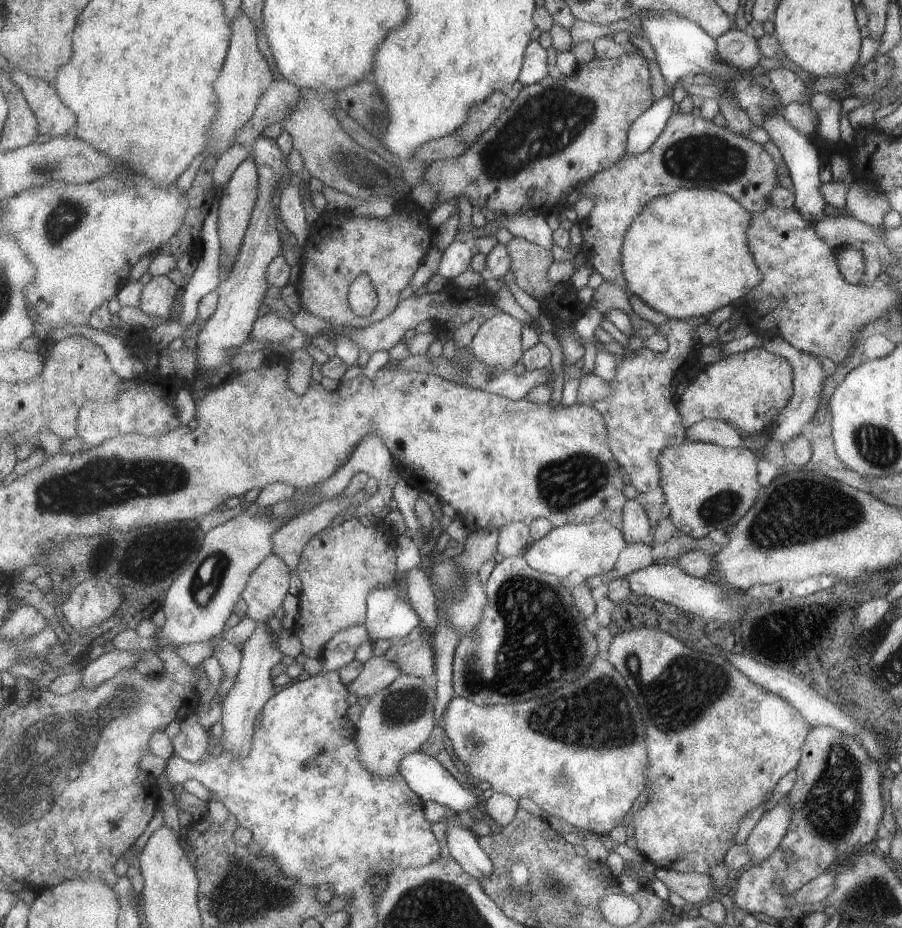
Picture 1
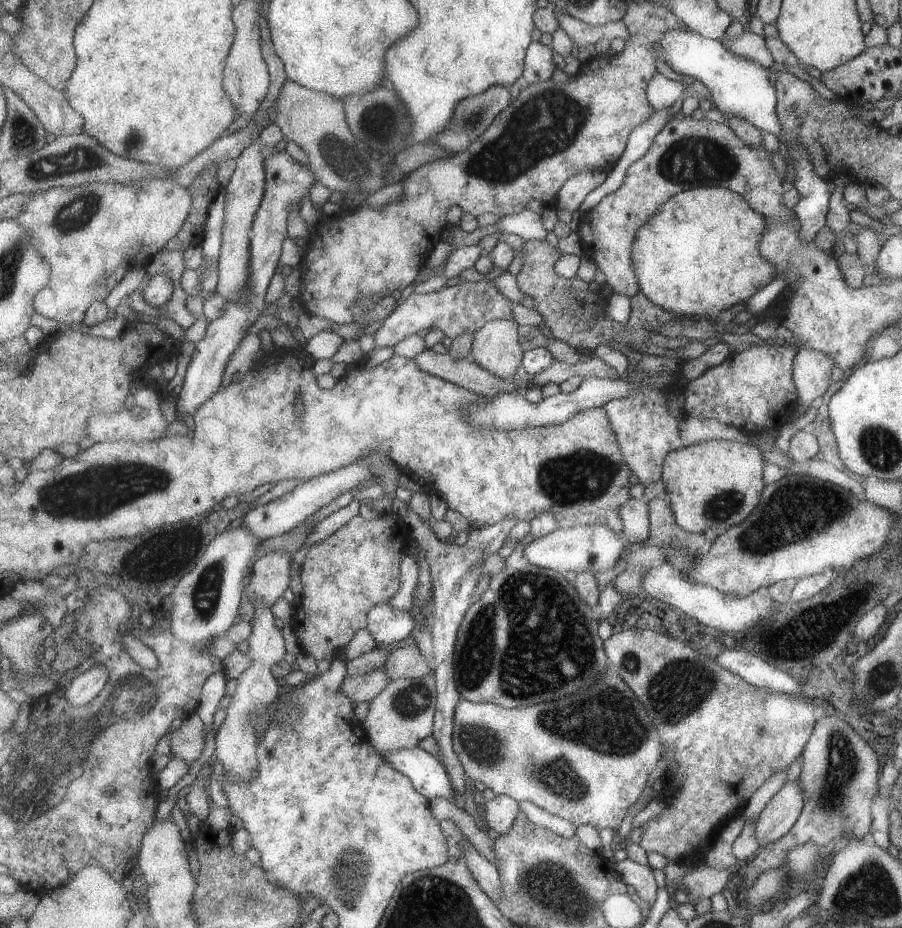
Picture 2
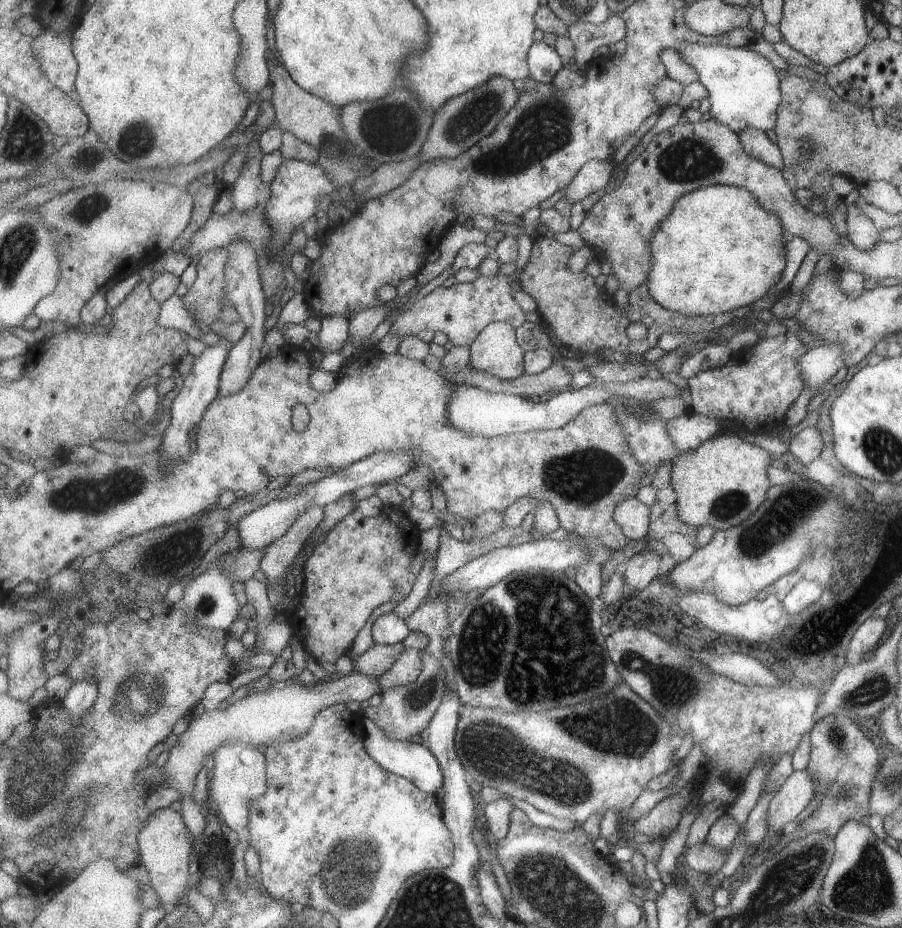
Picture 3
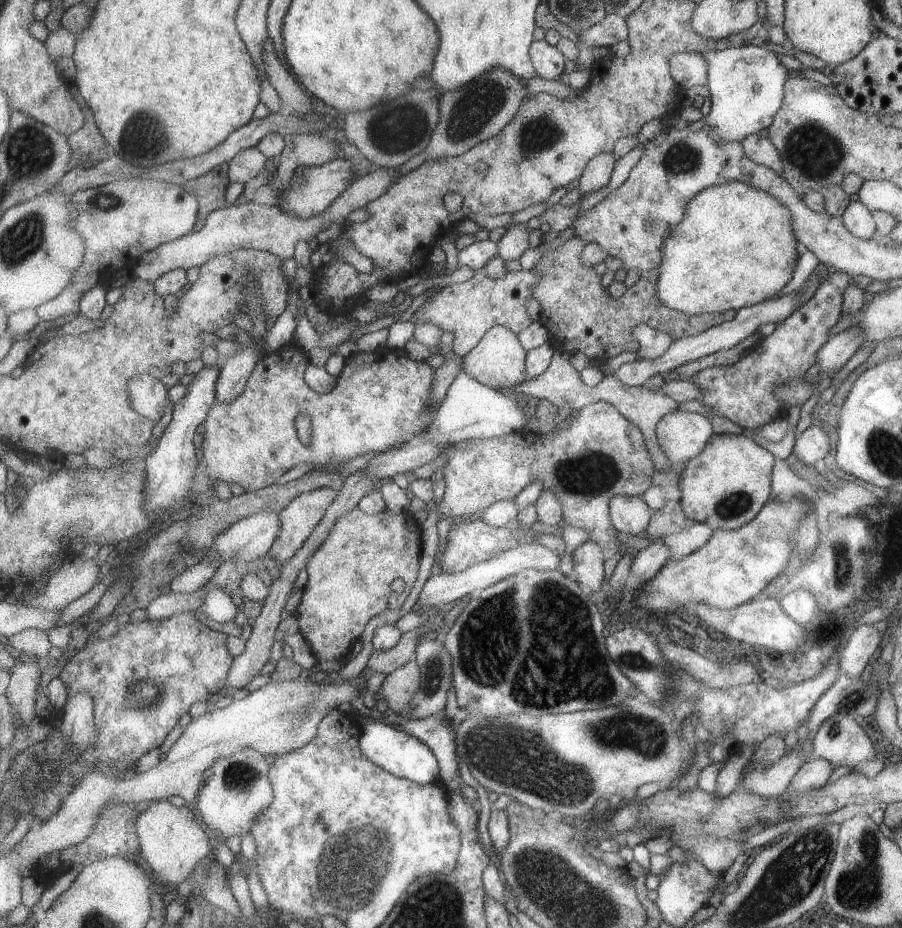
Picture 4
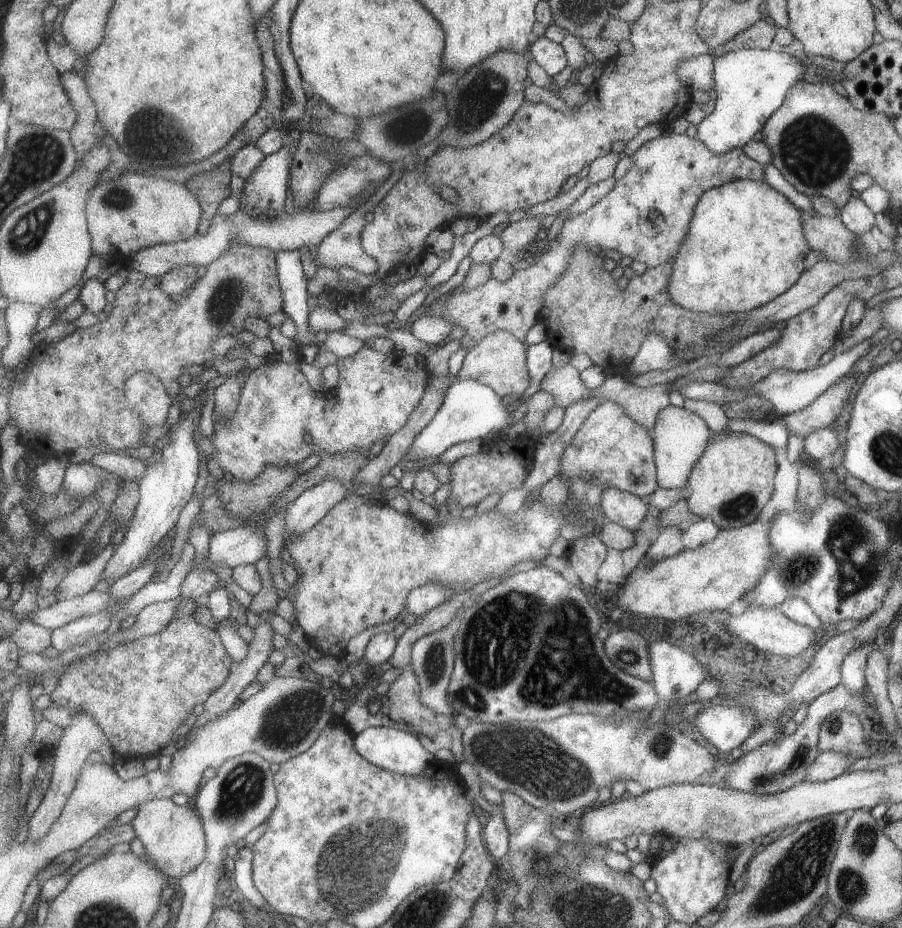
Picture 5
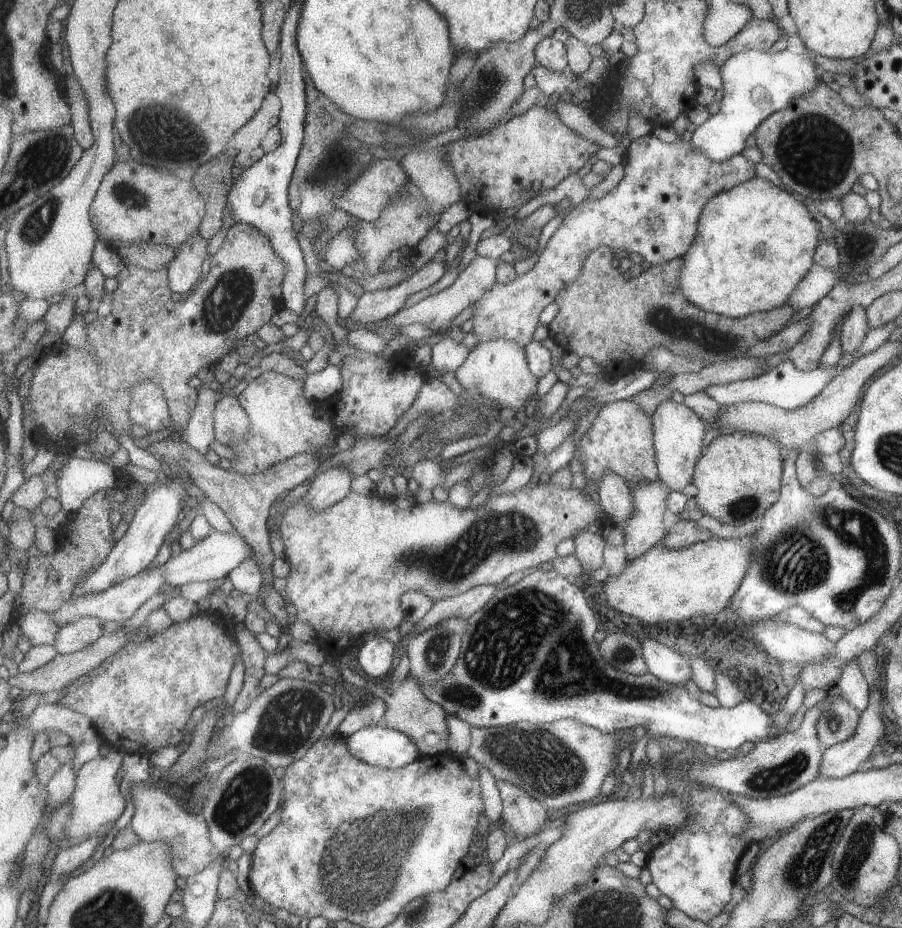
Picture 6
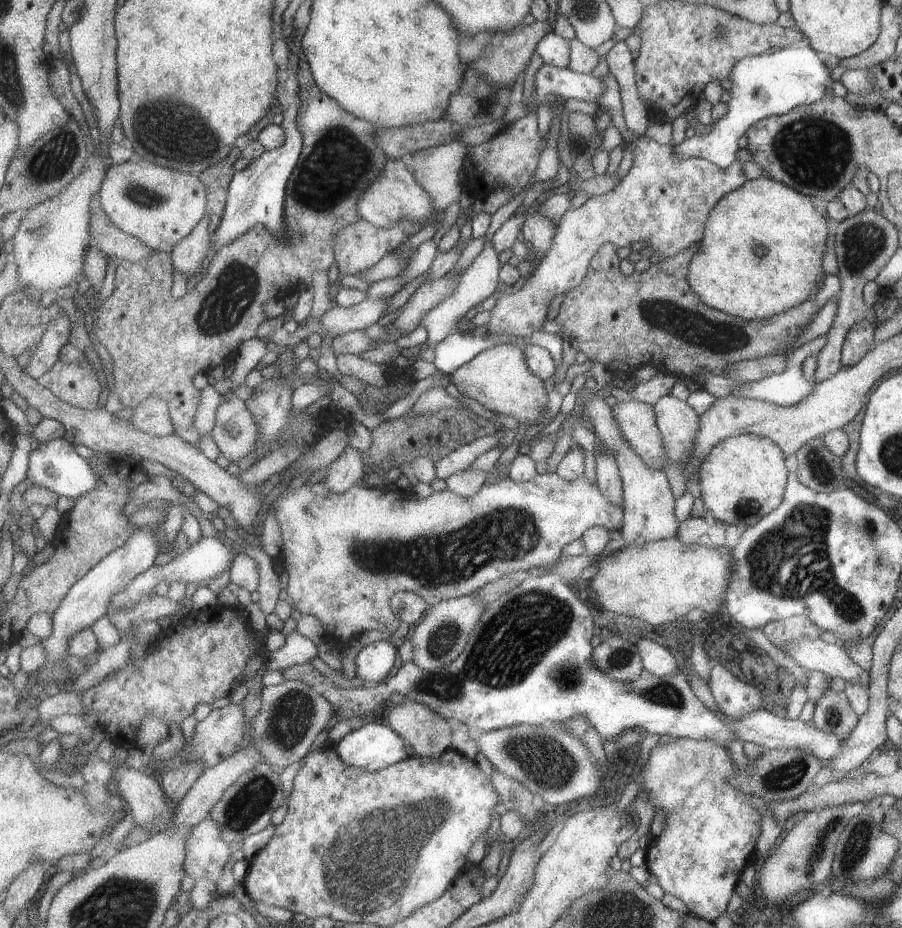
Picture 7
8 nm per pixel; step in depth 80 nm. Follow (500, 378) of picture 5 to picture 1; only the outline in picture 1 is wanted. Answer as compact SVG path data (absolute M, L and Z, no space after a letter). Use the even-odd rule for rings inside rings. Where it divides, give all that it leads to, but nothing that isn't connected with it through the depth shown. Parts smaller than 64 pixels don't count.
M499 313L479 327L471 344L472 353L488 365L513 370L524 355L521 346L523 328L525 326L521 320L507 313Z

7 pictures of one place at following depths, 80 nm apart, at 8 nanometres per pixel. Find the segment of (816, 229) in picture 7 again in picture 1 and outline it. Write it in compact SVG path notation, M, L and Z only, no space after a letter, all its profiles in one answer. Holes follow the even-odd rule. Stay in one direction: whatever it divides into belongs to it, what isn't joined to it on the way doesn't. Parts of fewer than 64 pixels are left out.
M689 187L652 199L636 215L624 235L620 259L624 279L632 294L670 319L708 316L722 306L743 299L762 280L762 272L748 248L750 214L727 193Z

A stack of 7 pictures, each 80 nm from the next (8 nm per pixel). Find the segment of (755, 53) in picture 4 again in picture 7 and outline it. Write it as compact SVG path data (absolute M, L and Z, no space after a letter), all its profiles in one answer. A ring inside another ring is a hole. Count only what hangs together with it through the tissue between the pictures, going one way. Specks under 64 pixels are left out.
M809 45L795 48L783 47L761 55L744 56L734 64L730 72L730 78L728 79L731 83L730 100L726 103L728 111L720 119L712 122L713 129L709 134L693 136L675 145L673 147L674 156L680 160L691 157L705 159L722 169L729 167L734 162L735 153L739 150L737 140L751 124L757 123L759 119L771 115L782 115L799 105L808 105L821 99L826 94L825 89L829 88L832 83L829 79L830 70L831 68L821 63L821 60L817 57L817 51Z

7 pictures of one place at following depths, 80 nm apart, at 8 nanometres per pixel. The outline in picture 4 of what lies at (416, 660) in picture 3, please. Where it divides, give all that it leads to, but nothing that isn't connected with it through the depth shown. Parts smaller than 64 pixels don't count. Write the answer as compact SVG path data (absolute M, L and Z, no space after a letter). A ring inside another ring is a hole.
M416 658L388 675L381 685L380 694L385 697L389 711L405 715L422 681L422 670Z

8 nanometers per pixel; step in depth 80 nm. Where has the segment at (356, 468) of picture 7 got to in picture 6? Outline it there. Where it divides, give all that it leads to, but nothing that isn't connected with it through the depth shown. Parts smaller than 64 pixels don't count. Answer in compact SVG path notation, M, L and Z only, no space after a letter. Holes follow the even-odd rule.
M348 466L331 467L314 478L304 499L314 511L326 511L326 508L337 504L351 492L353 477Z

